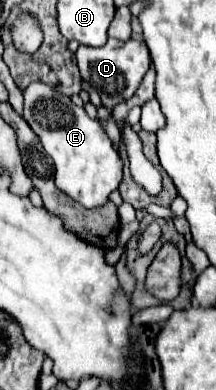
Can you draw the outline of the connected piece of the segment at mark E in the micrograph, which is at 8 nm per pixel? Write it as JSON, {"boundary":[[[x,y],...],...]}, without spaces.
{"boundary":[[[40,80],[24,90],[24,120],[38,134],[46,154],[56,166],[56,186],[84,208],[96,208],[108,202],[110,192],[122,182],[122,160],[106,136],[102,124],[92,120],[84,108],[60,94],[52,84]]]}

